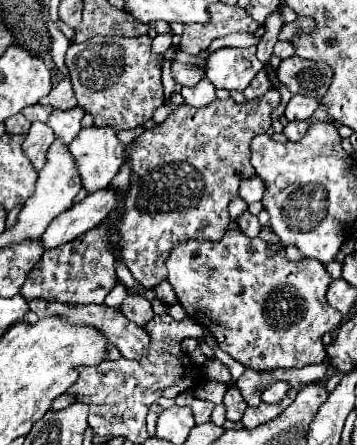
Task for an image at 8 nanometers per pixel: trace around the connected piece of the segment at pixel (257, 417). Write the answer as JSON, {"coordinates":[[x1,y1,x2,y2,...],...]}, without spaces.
{"coordinates":[[289,389,287,395,285,395,285,399,279,401,279,403,275,403,275,405,261,403,259,407,247,407,247,411,243,413,241,421,243,421,243,425,247,429,255,429,255,427,259,427,259,425,263,425,263,423,279,417,291,405,293,399,295,399,295,389]]}

